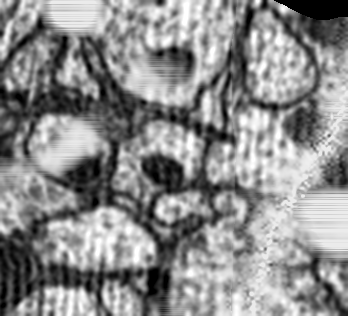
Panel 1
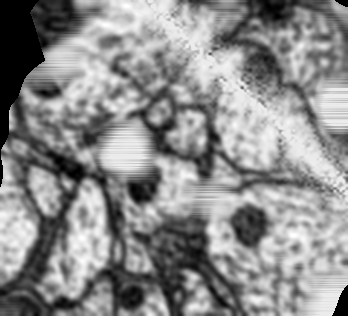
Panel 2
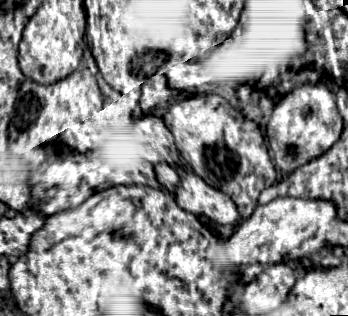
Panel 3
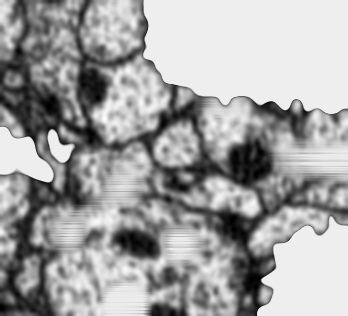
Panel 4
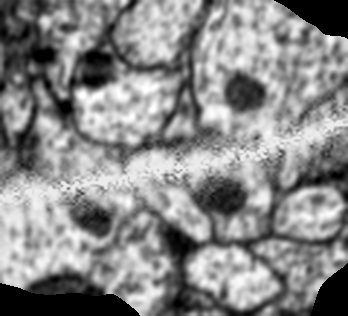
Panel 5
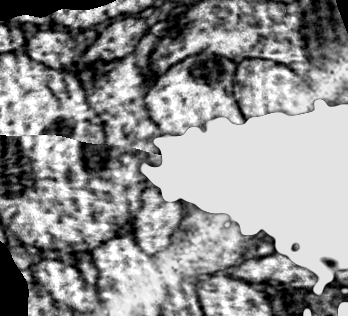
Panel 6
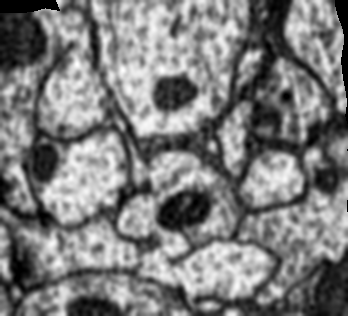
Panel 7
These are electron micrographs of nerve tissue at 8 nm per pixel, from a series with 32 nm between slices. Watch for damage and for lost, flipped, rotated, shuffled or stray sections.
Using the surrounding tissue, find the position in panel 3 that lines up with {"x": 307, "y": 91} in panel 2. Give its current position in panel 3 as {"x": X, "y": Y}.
{"x": 13, "y": 46}

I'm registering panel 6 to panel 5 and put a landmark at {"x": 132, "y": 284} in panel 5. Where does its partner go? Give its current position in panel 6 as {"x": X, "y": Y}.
{"x": 57, "y": 210}

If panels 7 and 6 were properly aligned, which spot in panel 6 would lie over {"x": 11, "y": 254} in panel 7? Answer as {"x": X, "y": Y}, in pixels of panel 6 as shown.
{"x": 107, "y": 57}

